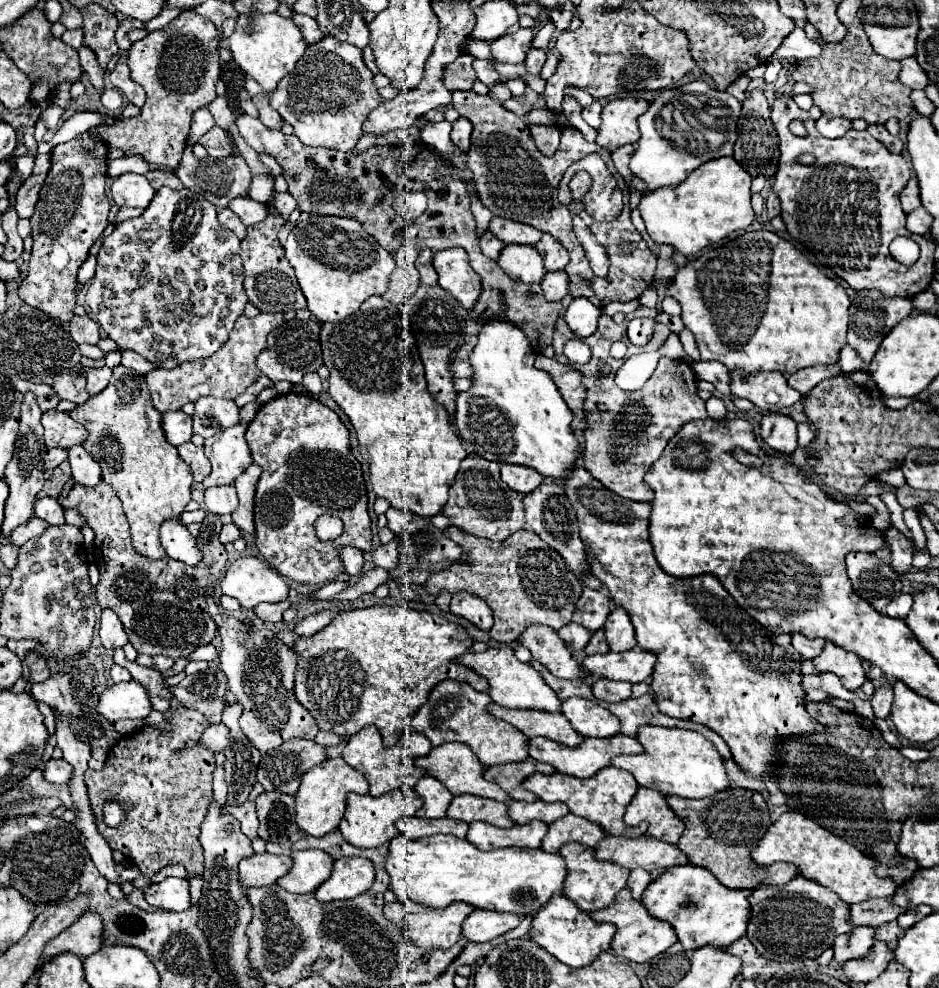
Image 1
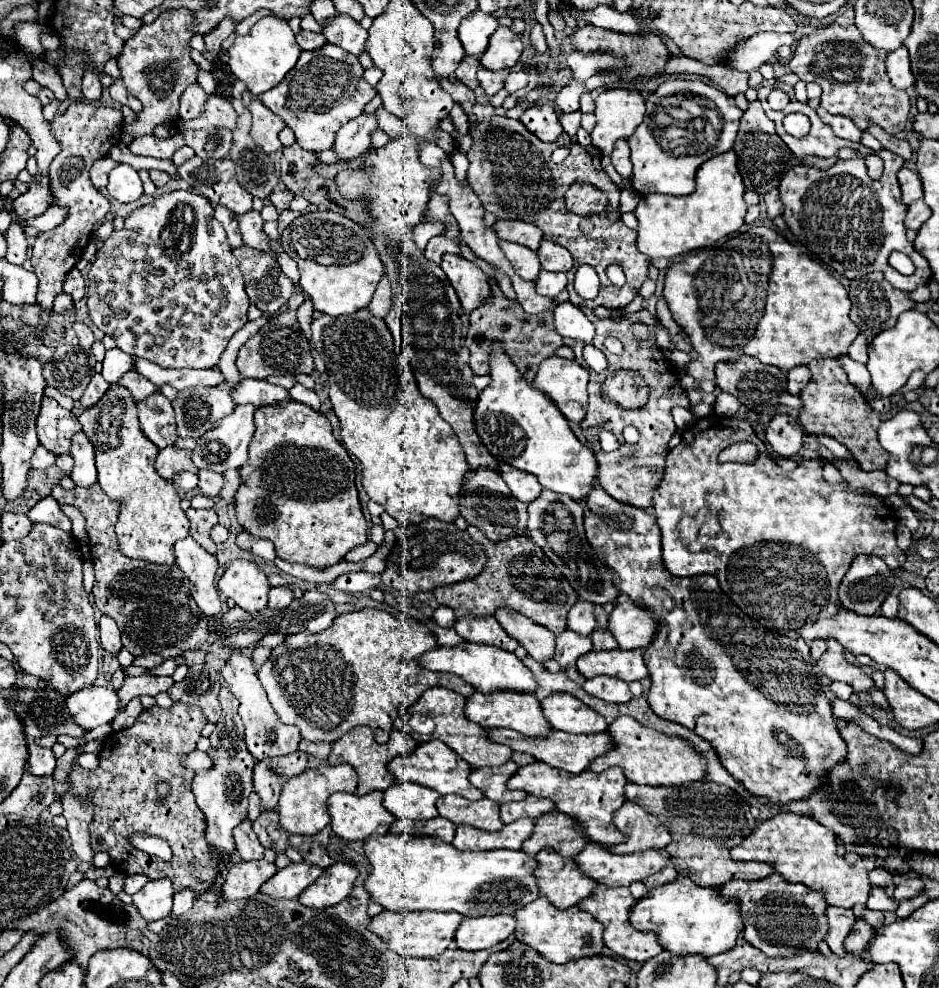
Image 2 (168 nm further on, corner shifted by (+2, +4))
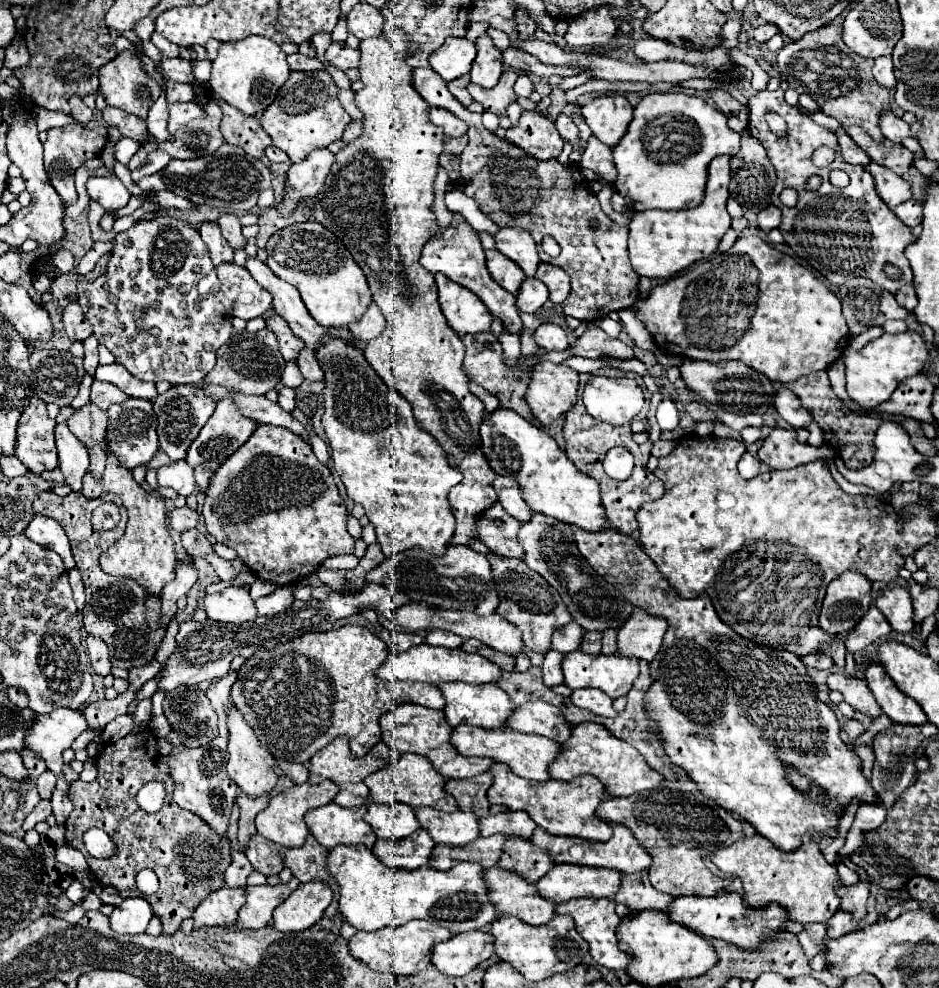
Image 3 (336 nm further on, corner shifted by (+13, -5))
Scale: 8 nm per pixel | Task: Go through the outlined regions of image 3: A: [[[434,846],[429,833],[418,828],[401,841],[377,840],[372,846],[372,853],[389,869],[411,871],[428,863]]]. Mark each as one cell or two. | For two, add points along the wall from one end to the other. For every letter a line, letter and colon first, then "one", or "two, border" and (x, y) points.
A: one

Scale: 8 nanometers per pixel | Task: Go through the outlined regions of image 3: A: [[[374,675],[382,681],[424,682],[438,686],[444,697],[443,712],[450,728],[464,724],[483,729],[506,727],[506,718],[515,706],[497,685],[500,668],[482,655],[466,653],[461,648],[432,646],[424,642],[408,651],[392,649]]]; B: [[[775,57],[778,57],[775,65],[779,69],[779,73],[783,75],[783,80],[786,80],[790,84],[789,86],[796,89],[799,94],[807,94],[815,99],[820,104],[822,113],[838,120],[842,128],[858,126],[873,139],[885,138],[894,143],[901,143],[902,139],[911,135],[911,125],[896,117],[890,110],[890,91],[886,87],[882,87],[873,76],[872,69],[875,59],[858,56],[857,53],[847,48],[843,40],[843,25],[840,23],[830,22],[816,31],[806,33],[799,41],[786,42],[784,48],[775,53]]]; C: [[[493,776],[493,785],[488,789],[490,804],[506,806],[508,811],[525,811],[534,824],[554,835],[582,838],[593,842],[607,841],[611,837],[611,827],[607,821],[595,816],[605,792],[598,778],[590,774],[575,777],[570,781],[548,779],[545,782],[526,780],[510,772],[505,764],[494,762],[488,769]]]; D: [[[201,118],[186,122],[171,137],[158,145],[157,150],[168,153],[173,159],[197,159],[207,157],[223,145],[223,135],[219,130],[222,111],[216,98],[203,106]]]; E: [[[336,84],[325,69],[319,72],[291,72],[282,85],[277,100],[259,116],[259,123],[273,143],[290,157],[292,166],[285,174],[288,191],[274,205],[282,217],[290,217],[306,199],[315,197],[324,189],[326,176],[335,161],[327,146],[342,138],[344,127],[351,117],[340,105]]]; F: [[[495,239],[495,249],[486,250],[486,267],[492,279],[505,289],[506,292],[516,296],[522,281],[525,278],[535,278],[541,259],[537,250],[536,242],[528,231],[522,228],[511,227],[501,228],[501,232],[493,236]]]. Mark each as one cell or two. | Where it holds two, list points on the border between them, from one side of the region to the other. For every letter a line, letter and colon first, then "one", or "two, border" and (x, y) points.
A: two, border (496, 684), (494, 682), (472, 684), (462, 681), (444, 681), (437, 685)
B: two, border (889, 108), (883, 109), (878, 114), (878, 128), (885, 137)
C: one
D: one
E: two, border (325, 148), (316, 148), (302, 160), (292, 163)
F: two, border (495, 249), (505, 254), (523, 272), (525, 277)

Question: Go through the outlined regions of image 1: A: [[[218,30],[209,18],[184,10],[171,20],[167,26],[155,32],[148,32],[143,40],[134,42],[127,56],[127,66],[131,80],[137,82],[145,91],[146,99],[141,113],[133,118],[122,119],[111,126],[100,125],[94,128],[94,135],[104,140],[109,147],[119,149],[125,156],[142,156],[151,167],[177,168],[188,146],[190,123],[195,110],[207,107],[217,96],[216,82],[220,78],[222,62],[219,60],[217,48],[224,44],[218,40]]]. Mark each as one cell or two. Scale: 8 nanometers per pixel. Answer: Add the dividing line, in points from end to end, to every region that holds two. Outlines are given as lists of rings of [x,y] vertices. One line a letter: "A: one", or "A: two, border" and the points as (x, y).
A: one

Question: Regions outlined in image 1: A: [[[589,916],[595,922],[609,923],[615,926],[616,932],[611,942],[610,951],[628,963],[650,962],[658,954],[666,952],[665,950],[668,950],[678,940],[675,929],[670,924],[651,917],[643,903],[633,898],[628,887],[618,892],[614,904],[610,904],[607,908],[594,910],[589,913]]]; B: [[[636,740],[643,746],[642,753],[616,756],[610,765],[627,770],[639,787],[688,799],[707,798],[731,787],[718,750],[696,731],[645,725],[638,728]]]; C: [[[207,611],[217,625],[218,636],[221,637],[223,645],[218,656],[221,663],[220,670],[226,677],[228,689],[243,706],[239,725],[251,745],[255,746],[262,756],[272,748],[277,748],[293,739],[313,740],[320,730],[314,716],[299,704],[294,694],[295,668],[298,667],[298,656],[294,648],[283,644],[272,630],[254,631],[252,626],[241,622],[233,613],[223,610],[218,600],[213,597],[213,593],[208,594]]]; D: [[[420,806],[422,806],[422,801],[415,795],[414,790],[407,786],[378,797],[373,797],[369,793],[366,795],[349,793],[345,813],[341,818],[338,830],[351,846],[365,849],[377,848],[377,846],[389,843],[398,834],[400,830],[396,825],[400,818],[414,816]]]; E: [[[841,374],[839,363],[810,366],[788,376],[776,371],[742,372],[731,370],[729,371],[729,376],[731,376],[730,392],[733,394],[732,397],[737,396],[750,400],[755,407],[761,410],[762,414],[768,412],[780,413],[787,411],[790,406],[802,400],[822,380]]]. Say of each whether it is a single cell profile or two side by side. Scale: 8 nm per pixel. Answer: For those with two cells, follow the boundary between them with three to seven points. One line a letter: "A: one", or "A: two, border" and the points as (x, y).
A: one
B: one
C: one
D: one
E: two, border (787, 376), (787, 382), (803, 397)

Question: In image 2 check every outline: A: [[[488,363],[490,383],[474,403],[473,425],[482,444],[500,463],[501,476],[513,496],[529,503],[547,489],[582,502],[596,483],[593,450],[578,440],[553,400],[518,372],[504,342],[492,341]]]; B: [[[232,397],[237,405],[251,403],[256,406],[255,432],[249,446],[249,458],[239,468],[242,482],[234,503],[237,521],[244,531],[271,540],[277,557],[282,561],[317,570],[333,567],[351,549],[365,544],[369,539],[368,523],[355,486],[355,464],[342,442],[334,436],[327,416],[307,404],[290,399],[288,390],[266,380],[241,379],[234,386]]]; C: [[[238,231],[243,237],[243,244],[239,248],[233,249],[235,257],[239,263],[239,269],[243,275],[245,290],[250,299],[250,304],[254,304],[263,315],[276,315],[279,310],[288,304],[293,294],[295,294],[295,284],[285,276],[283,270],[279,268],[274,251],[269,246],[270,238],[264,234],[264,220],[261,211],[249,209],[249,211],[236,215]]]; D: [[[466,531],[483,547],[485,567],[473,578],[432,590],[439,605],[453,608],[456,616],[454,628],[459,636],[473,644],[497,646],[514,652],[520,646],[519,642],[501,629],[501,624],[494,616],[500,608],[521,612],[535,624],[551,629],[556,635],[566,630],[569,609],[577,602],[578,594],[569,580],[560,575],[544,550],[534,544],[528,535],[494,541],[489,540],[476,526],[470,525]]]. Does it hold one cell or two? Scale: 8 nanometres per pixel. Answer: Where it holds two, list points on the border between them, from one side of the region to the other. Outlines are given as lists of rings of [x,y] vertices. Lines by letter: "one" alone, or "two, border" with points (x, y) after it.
A: two, border (500, 463), (508, 463), (518, 469), (532, 473), (543, 488)
B: two, border (289, 399), (285, 399), (277, 404), (263, 405), (256, 408)
C: two, border (243, 243), (257, 247), (274, 256)
D: two, border (493, 615), (467, 614), (456, 619)

